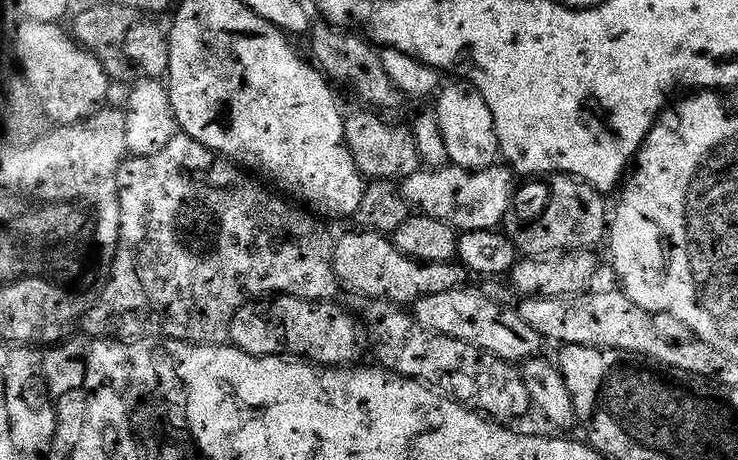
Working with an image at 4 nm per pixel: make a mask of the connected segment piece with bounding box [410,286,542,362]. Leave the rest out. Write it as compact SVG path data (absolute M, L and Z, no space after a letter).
M465 286L418 298L410 306L410 314L418 323L426 326L426 330L470 342L509 362L523 362L541 351L542 338L527 322L522 322L515 307L507 308L506 305L499 300L491 300L483 291L476 289L475 292L472 286Z

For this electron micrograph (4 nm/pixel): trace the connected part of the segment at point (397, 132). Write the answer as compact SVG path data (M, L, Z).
M360 110L364 112L347 113L344 116L344 145L348 147L350 158L354 160L354 166L360 171L361 177L368 180L390 180L403 182L410 174L421 171L422 163L412 136L412 129L407 123L391 124L383 120L381 113L376 110Z

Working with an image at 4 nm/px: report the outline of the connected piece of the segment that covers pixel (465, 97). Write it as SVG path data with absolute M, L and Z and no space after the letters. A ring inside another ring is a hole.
M467 82L452 83L456 84L448 84L445 88L443 85L434 96L438 130L441 131L449 161L455 167L469 170L493 167L497 163L500 147L496 141L490 106L486 106L482 94L478 94L478 90L471 84Z

